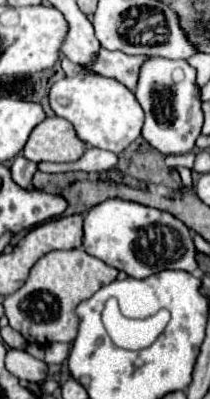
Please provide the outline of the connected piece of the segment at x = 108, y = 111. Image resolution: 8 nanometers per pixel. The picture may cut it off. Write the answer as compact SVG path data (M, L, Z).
M85 73L59 79L49 91L49 103L57 117L73 123L79 139L83 139L89 147L121 153L141 135L143 129L143 109L135 95L119 81L103 75Z

